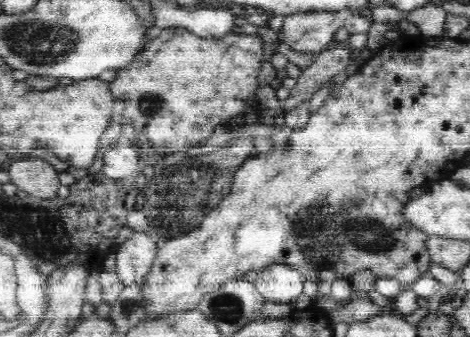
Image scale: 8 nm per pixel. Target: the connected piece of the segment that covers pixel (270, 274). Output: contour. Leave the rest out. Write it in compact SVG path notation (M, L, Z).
M269 264L257 272L255 286L268 301L292 304L303 293L306 280L288 264Z

